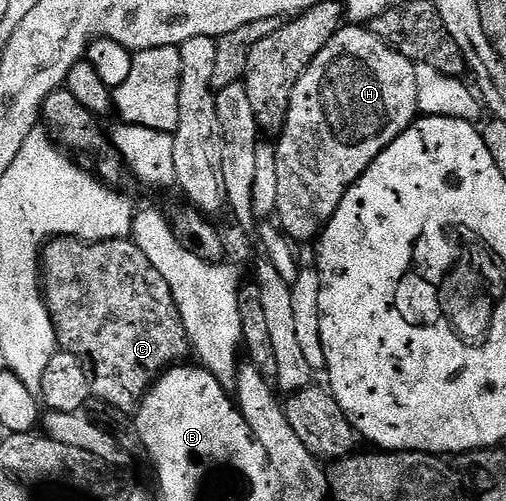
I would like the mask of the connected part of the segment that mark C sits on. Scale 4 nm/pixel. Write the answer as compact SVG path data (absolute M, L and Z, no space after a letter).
M53 237L43 247L41 254L41 284L43 298L47 301L47 310L51 316L51 322L55 328L55 339L58 348L65 353L72 353L80 361L89 366L91 375L91 392L96 398L100 397L104 406L119 409L121 412L131 415L138 410L144 395L148 389L159 380L161 374L171 366L180 364L186 353L192 352L191 341L187 337L185 327L181 323L181 315L177 311L177 303L173 299L173 291L169 291L169 283L161 276L161 271L145 259L145 251L135 245L134 240L121 241L83 241L79 237Z

